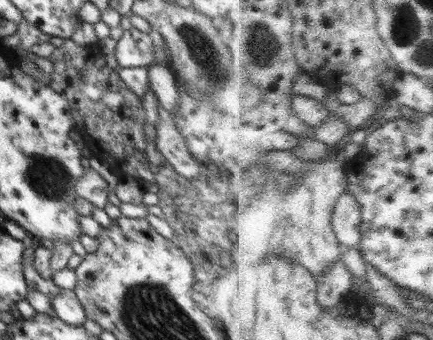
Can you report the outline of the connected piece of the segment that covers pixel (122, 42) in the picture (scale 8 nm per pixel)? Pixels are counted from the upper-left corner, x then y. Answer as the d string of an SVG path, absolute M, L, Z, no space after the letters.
M124 31L117 41L114 55L121 67L147 68L155 59L152 40L146 34Z

